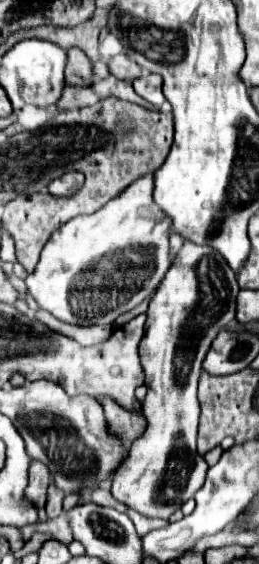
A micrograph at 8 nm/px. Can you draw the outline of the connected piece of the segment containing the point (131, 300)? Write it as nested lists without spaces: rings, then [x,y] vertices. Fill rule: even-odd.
[[[146,174],[98,212],[76,216],[50,236],[36,270],[26,278],[40,308],[64,322],[82,324],[94,300],[94,322],[108,324],[156,292],[172,262],[172,220],[152,202],[152,190],[154,174]]]

